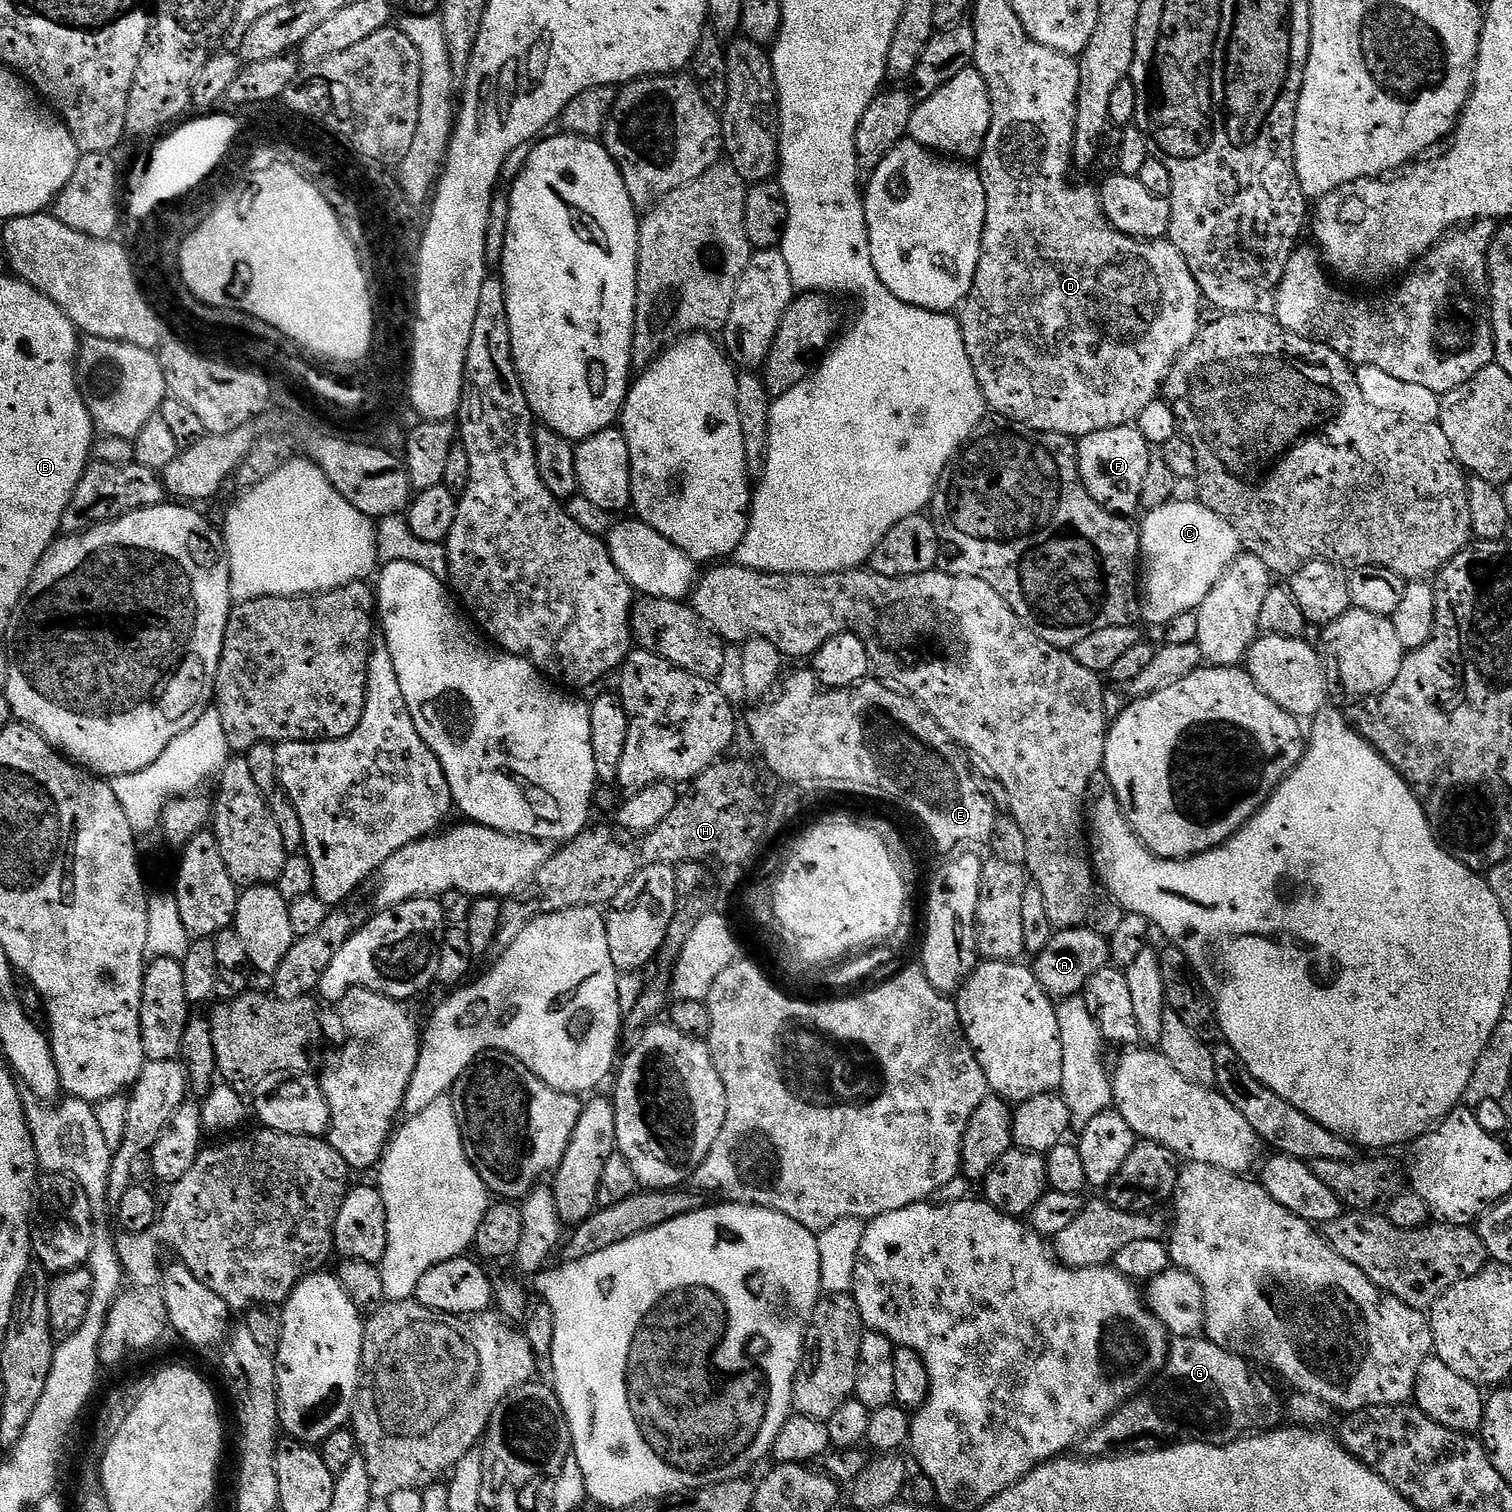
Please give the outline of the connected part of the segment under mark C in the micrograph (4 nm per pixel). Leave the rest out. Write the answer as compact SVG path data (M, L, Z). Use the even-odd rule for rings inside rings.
M1173 499L1160 508L1153 508L1147 513L1144 525L1139 525L1140 534L1140 558L1142 565L1142 583L1138 588L1140 601L1140 616L1148 624L1165 626L1187 612L1195 612L1200 604L1214 590L1218 578L1231 566L1242 552L1240 535L1214 510L1210 510L1205 504L1192 500Z

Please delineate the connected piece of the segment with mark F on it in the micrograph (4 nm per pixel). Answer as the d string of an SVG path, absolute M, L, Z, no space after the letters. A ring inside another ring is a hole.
M1137 427L1098 430L1097 433L1079 437L1076 444L1076 470L1083 487L1086 486L1086 482L1090 482L1110 492L1106 494L1104 508L1110 515L1132 518L1135 517L1135 512L1141 511L1142 482L1146 482L1146 474L1153 471L1153 455L1153 449Z

